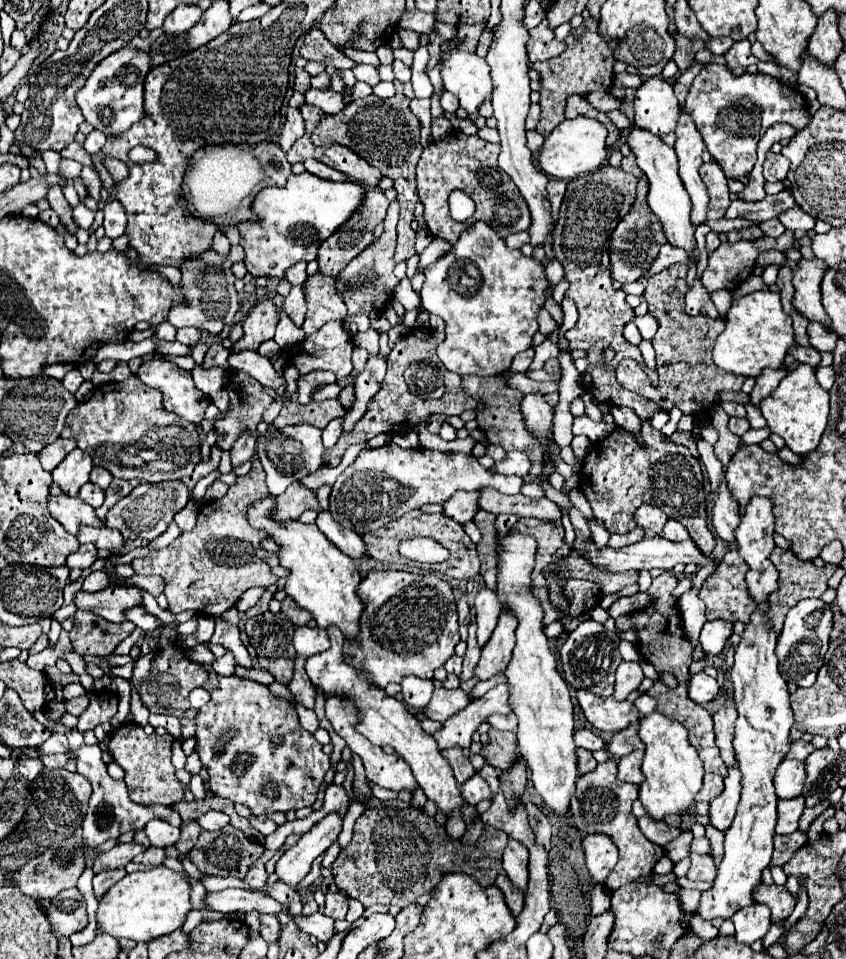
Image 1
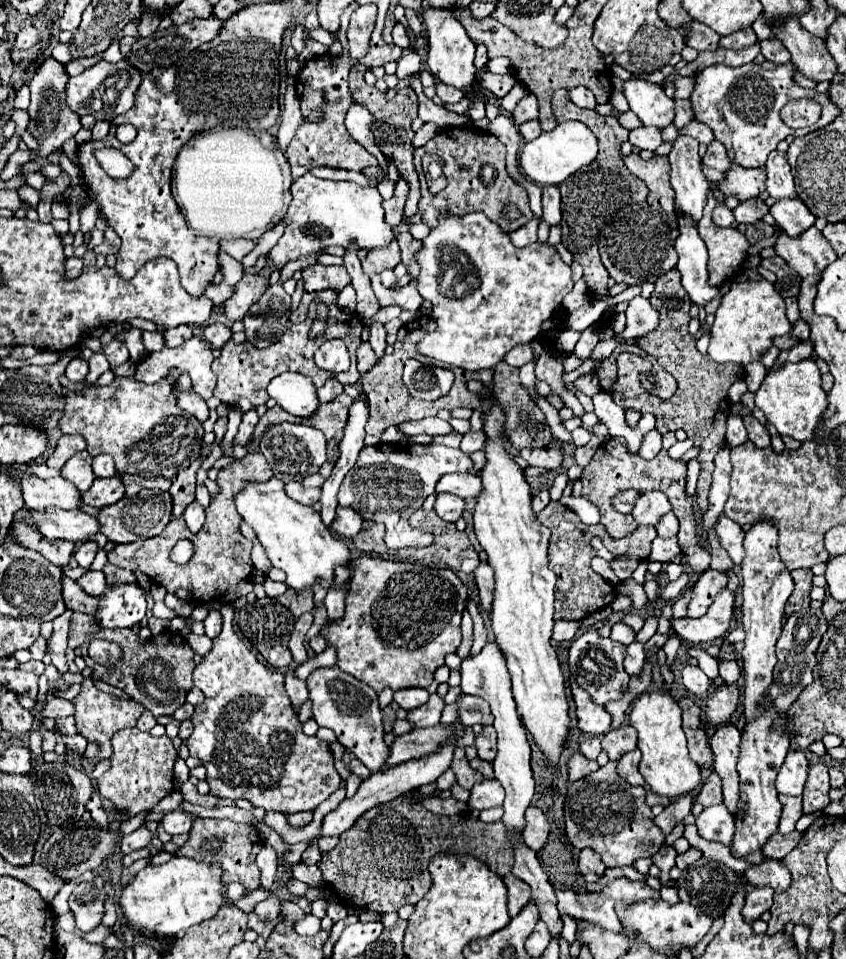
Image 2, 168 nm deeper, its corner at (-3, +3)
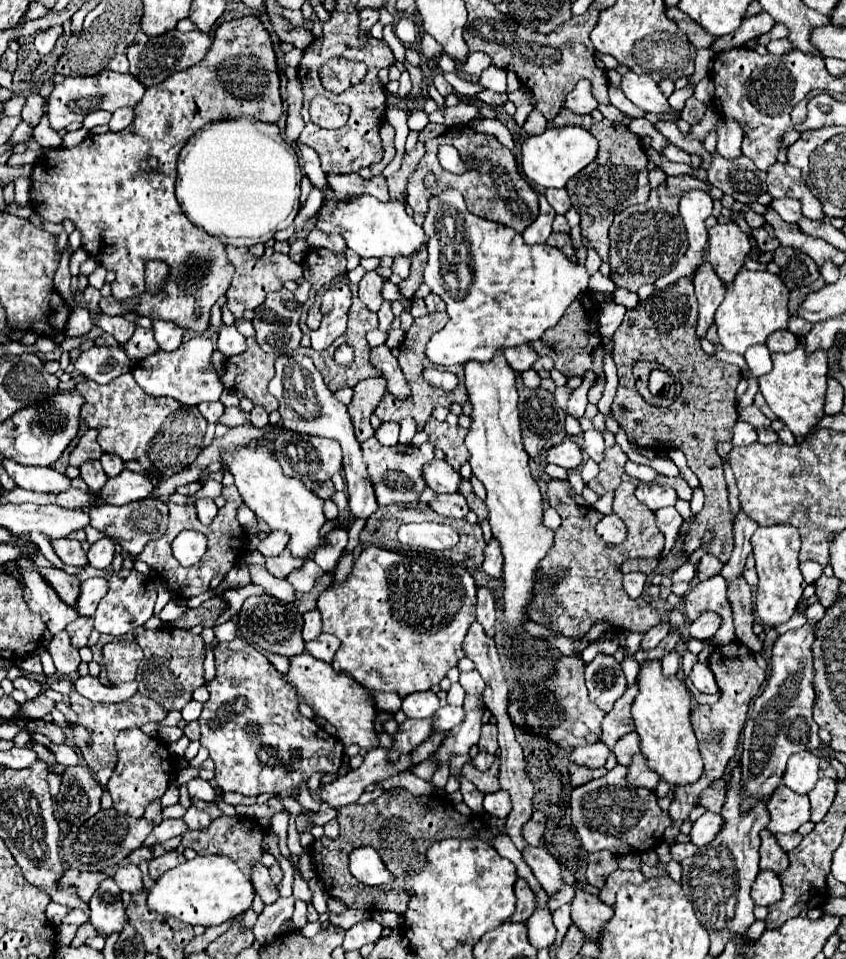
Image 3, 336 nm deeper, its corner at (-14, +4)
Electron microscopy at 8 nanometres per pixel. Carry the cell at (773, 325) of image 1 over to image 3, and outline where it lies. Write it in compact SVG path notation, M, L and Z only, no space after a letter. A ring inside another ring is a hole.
M743 268L735 276L733 284L727 286L725 300L721 302L715 314L721 346L729 352L745 354L749 346L765 344L769 334L777 330L787 330L787 322L789 322L787 304L789 304L789 290L785 288L779 276L773 276L769 272L751 272Z

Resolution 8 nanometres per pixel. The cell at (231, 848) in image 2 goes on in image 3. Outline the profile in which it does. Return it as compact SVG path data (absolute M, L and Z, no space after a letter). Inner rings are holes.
M221 816L221 818L213 820L207 830L201 830L201 832L187 830L185 836L183 836L183 846L193 848L197 854L223 854L223 856L229 856L241 868L241 872L247 878L251 878L253 866L261 862L263 836L265 836L263 828L253 818L247 818L247 816Z

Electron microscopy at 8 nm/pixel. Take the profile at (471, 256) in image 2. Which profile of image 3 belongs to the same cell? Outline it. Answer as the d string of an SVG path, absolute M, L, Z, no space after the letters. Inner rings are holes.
M457 190L437 192L429 200L429 212L425 216L423 230L427 234L429 250L429 262L425 266L425 284L431 288L433 294L443 298L449 314L449 322L445 324L445 328L431 336L425 350L427 358L437 366L467 364L471 360L489 362L499 350L533 342L547 328L559 322L565 308L579 294L589 290L589 274L585 266L571 262L559 248L553 248L549 244L529 246L525 244L523 236L517 234L513 228L471 214L465 206L461 192ZM453 278L457 278L459 282L457 290L453 290L451 286Z

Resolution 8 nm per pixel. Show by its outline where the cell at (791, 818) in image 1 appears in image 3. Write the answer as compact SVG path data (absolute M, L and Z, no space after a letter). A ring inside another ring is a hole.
M785 784L775 790L775 794L767 802L767 808L771 814L771 822L767 828L773 834L791 834L810 820L811 805L808 795L795 794Z

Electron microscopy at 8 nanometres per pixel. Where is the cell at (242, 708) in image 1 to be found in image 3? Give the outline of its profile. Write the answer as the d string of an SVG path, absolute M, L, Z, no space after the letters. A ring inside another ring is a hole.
M245 638L231 642L219 642L215 646L215 678L209 680L207 690L211 698L203 704L199 718L201 724L201 746L209 750L215 762L215 782L223 792L239 792L243 796L269 794L273 798L291 798L311 774L319 772L325 776L337 774L343 764L343 744L327 736L313 720L299 714L299 698L293 684L285 680L273 664L253 648Z

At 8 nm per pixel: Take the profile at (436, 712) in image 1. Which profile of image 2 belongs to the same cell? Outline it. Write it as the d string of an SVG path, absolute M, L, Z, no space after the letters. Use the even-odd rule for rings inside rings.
M436 693L430 695L430 701L418 709L412 709L408 711L408 717L406 721L416 729L416 727L432 727L440 721L440 715L442 715L442 709L444 709L444 699L438 697Z

